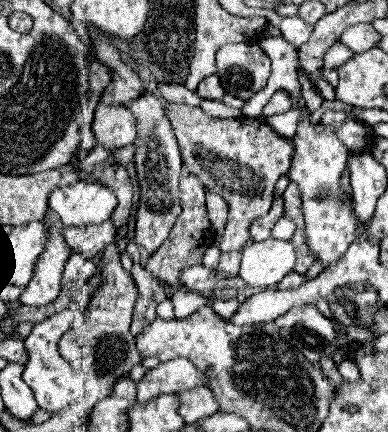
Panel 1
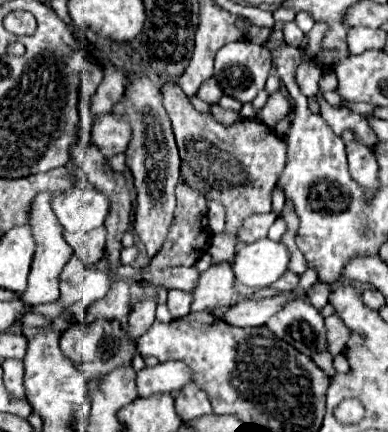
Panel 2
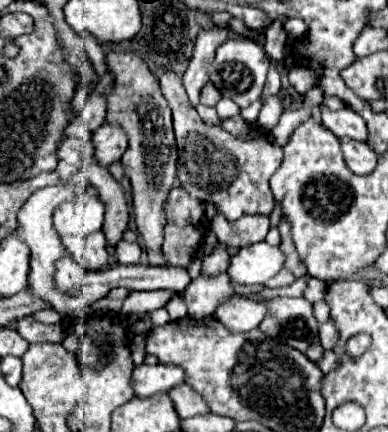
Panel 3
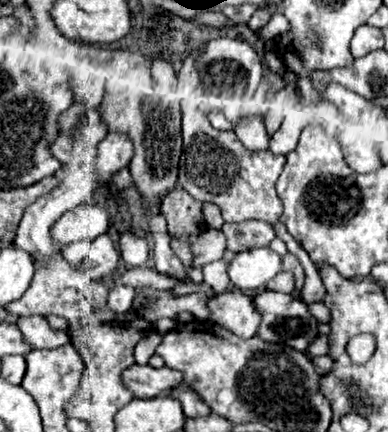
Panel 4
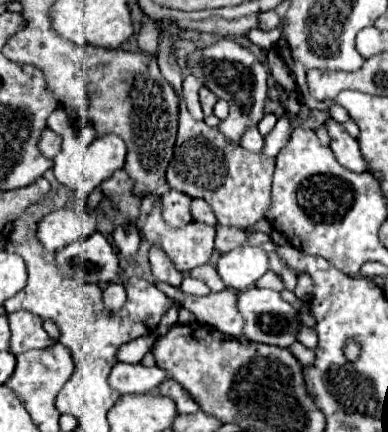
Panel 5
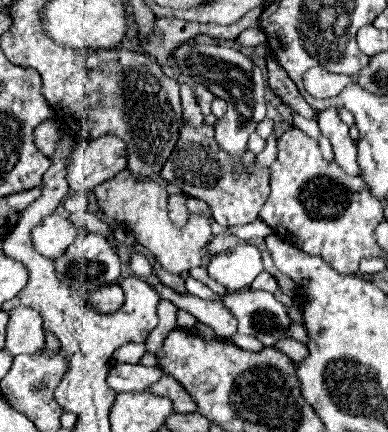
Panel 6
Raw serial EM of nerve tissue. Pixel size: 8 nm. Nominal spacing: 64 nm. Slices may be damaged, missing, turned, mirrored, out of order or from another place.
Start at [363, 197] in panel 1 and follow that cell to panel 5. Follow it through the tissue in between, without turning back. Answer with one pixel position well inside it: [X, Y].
[346, 149]

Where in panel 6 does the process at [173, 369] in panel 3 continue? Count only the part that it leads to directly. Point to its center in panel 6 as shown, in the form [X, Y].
[122, 378]

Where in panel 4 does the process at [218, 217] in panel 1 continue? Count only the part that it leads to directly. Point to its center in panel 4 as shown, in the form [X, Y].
[247, 236]

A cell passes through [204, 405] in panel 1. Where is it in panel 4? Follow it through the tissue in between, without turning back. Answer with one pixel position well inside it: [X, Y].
[192, 407]

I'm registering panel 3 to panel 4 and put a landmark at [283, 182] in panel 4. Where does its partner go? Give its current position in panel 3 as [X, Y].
[277, 180]

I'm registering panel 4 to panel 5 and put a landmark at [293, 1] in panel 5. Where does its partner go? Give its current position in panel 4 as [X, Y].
[287, 0]

